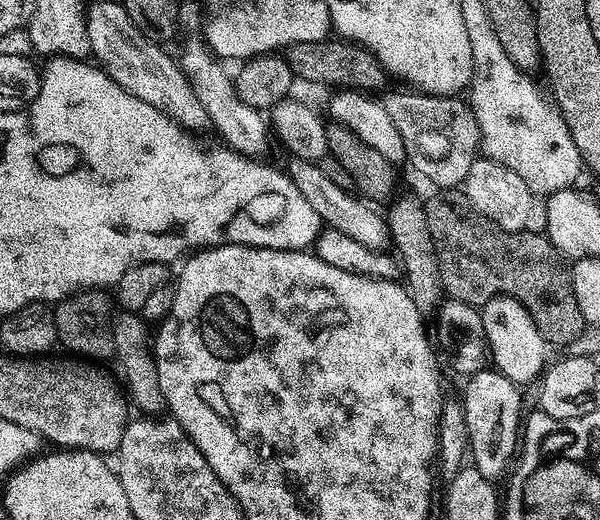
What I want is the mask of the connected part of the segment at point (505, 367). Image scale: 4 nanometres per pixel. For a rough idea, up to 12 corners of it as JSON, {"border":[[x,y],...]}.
{"border":[[509,298],[480,311],[488,356],[519,386],[547,367],[532,314]]}

